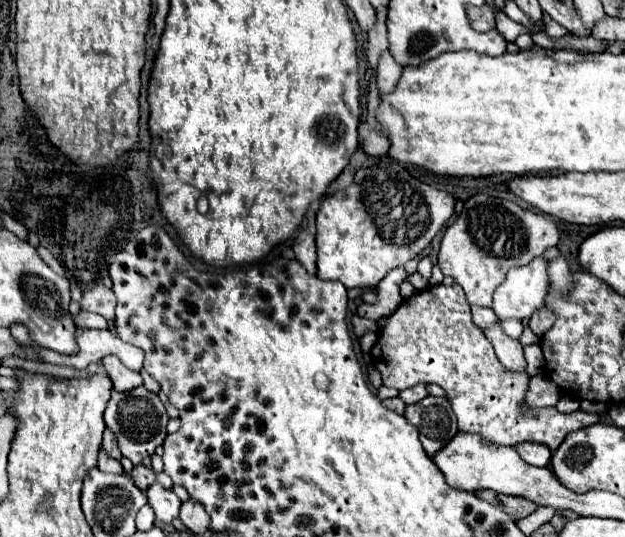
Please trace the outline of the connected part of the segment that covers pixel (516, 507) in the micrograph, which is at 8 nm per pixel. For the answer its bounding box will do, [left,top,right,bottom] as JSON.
[475,491,537,521]

